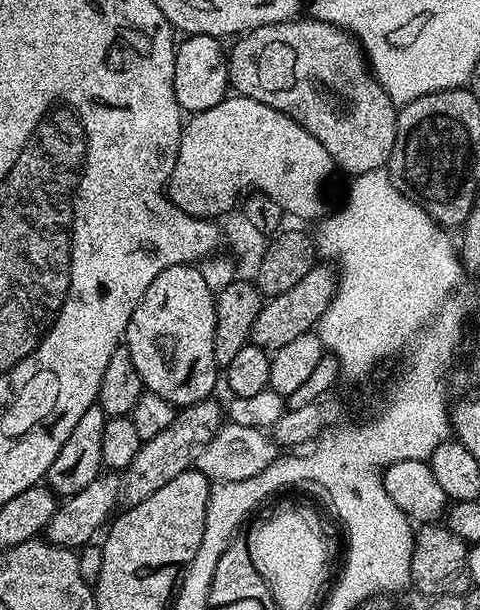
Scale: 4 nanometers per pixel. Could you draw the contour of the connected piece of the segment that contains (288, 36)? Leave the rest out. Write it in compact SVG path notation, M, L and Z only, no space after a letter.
M301 17L288 19L284 23L263 25L259 29L244 32L227 51L229 61L229 82L232 90L238 95L246 95L255 101L263 101L263 105L271 105L271 109L289 115L307 133L311 133L331 153L334 164L346 171L346 176L362 175L382 170L391 157L391 149L395 145L397 132L398 104L385 92L383 85L371 70L365 50L360 45L354 46L353 55L361 59L357 63L357 80L348 83L349 71L341 64L341 55L337 52L337 43L333 39L342 38L340 27L331 23L321 23L314 31L309 31L300 39L305 23Z

